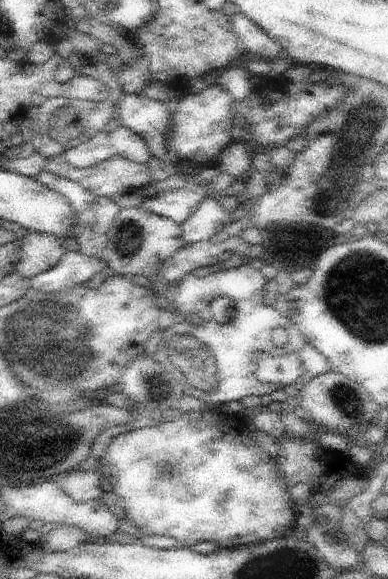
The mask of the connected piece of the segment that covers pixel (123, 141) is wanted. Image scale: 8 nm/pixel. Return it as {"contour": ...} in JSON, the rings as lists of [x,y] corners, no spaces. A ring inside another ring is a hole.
{"contour":[[[119,126],[110,133],[114,150],[122,158],[130,159],[138,164],[146,164],[153,156],[145,140],[127,126]]]}

